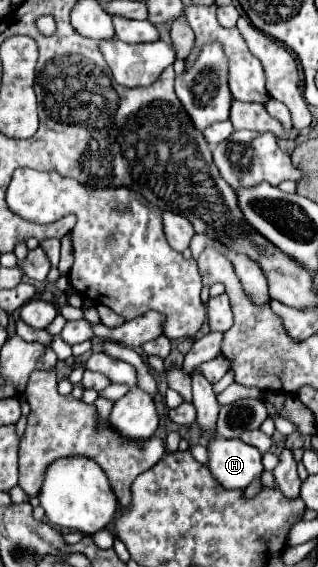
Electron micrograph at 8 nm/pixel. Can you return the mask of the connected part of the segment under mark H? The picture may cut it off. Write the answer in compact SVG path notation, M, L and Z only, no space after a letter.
M214 437L208 443L208 469L212 473L212 477L226 489L246 489L254 477L262 475L264 467L262 467L262 453L244 443L242 439L222 439L222 437Z

